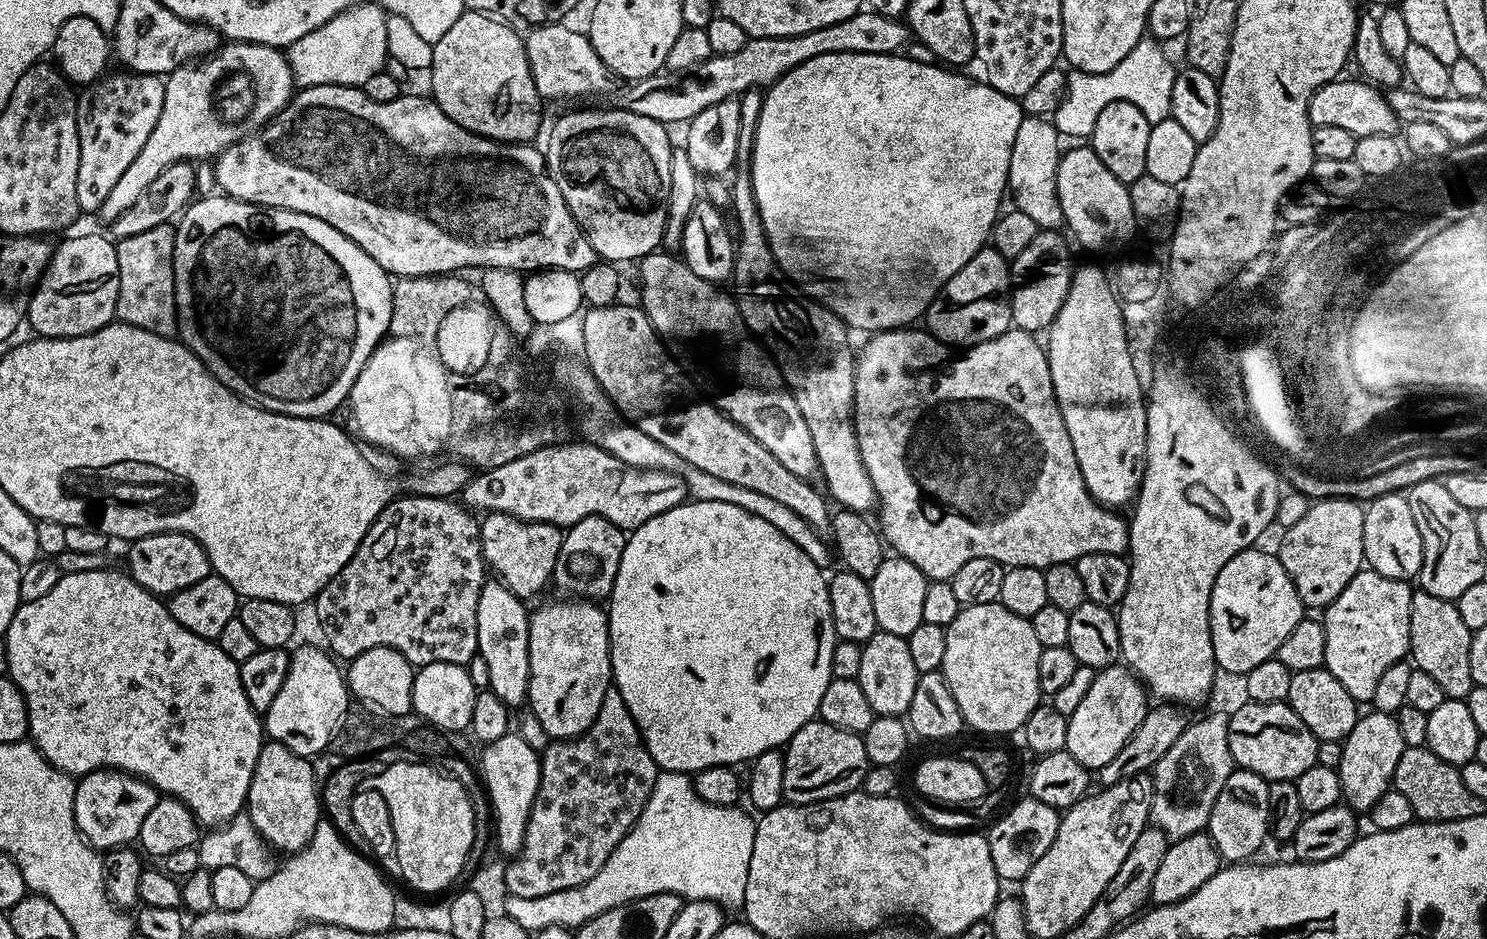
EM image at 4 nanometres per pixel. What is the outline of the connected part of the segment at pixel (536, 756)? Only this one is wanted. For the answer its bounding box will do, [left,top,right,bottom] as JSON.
[478,734,540,854]

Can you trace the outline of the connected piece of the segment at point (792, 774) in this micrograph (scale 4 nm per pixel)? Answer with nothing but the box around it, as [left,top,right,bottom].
[784,719,870,804]

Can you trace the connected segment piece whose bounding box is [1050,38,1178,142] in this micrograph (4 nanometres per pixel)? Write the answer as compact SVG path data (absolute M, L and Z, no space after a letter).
M1140 38L1136 44L1125 51L1122 62L1114 66L1114 70L1094 74L1093 72L1069 71L1068 89L1056 108L1056 113L1050 116L1056 131L1061 137L1073 136L1073 141L1080 142L1083 138L1091 137L1094 130L1094 122L1098 122L1098 114L1110 106L1110 102L1130 102L1146 114L1148 123L1153 125L1171 117L1171 90L1178 73L1177 66L1168 61L1168 56L1163 52L1161 45L1155 39Z

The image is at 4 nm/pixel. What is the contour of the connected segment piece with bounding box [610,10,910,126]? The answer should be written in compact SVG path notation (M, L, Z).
M861 10L842 22L810 30L809 33L794 34L792 37L749 38L742 50L713 54L706 62L698 62L698 66L693 68L661 70L654 76L633 80L611 93L610 104L624 112L654 118L665 126L683 125L702 114L706 106L714 106L714 102L738 98L751 88L767 89L790 70L802 66L802 62L818 58L818 54L896 54L909 40L910 29L903 19Z

